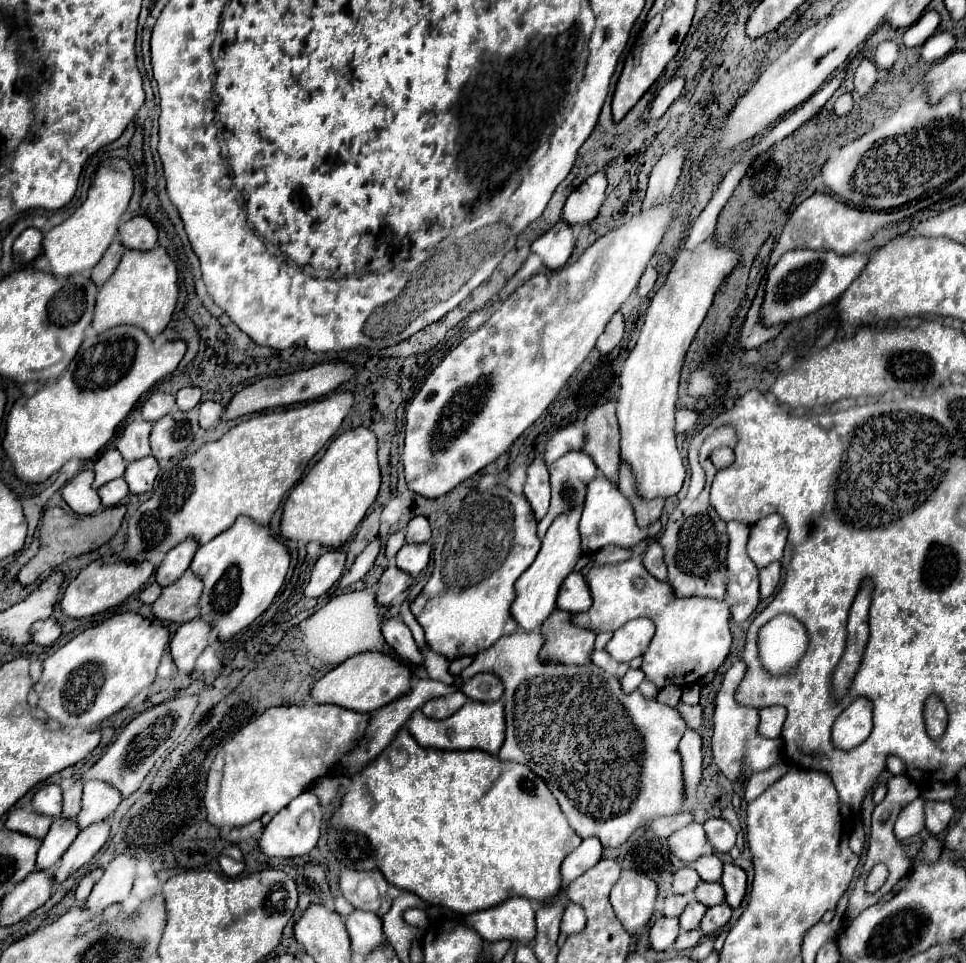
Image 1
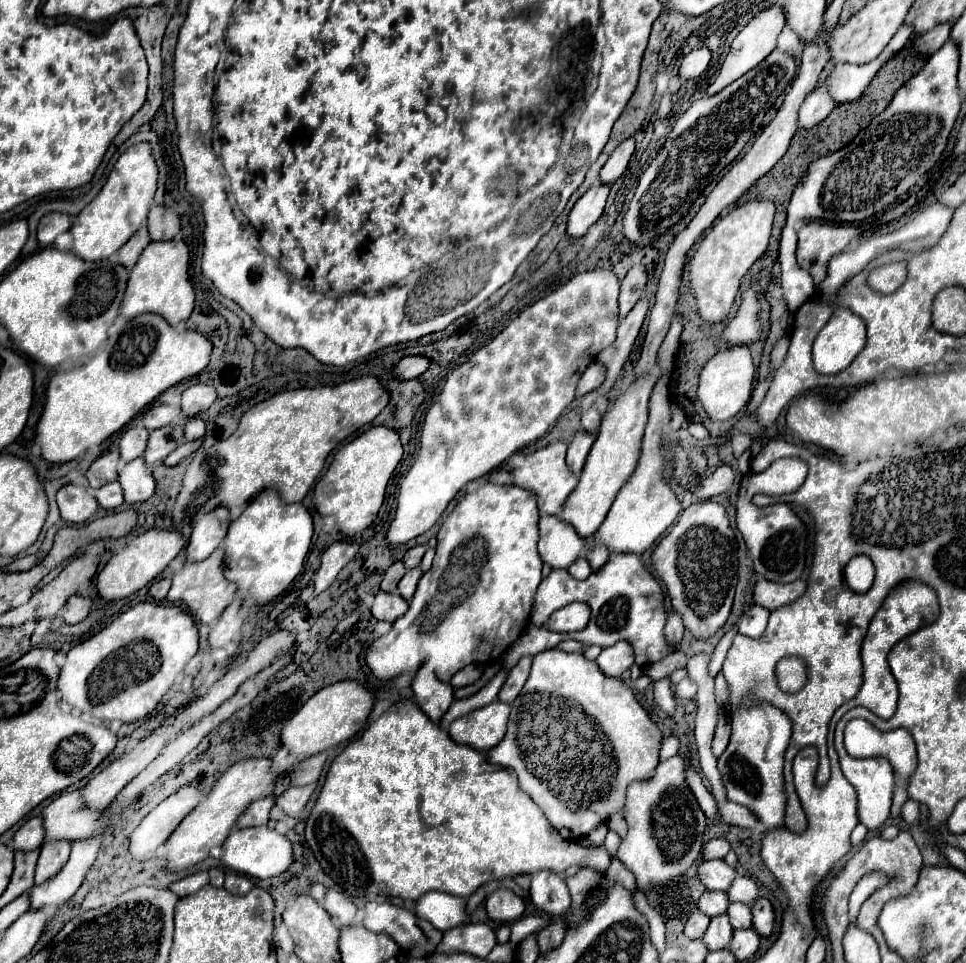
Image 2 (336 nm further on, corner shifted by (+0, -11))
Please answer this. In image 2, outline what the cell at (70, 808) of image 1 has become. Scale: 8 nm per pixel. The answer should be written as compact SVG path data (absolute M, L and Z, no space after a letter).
M65 840L59 842L49 842L41 846L41 854L37 860L37 870L35 870L35 884L43 884L45 880L51 880L57 876L57 872L65 866L69 860L71 846Z

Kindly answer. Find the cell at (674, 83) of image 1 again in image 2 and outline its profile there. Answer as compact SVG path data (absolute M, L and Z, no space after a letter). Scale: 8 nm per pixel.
M705 46L695 48L695 50L691 50L689 54L683 56L683 64L681 64L679 74L681 74L683 78L697 78L699 74L703 74L703 70L705 70L707 64L709 64L709 60L711 60L709 48L705 48Z

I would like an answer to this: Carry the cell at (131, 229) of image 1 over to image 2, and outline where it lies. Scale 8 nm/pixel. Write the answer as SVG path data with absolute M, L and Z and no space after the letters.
M153 206L149 212L149 234L151 240L169 240L181 230L181 218L163 206Z

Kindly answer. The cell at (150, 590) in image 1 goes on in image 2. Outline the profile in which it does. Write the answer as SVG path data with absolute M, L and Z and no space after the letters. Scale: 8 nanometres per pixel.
M159 578L159 580L155 580L155 582L151 584L149 594L151 594L155 600L161 602L161 600L165 600L169 588L171 588L171 578Z

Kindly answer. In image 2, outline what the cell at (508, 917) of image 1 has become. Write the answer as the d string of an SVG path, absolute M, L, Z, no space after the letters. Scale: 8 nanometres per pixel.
M505 886L493 890L487 896L485 906L487 906L489 918L495 920L495 922L499 922L499 924L511 924L511 922L519 920L521 914L523 914L523 910L525 910L523 900L513 890L509 890Z

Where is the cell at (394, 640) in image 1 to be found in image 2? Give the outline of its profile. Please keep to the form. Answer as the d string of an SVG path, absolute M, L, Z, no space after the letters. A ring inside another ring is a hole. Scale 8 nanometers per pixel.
M423 664L417 678L411 682L413 692L421 710L433 720L441 720L441 716L449 710L453 702L453 686L437 680L431 664ZM451 686L451 688L449 688Z

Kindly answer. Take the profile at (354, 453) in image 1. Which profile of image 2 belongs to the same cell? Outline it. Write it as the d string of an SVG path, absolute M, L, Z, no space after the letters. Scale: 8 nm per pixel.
M371 426L351 442L343 444L325 476L315 486L315 508L321 516L335 516L343 534L355 536L369 528L377 518L377 512L385 498L387 482L403 458L403 444L399 434L387 426Z

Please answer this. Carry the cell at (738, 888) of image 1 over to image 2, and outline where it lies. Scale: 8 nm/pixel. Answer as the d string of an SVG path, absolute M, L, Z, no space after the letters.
M759 898L753 904L753 928L763 936L769 938L775 928L775 912L767 898Z

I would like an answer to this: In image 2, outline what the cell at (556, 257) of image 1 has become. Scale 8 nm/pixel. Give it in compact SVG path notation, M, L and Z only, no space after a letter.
M593 184L573 206L571 214L569 214L569 228L567 234L573 238L583 236L589 226L593 226L599 216L603 214L603 208L607 204L607 196L609 196L611 184Z

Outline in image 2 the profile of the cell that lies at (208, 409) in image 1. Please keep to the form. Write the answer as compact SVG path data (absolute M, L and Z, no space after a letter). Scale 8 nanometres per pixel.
M195 416L195 418L189 418L189 422L185 424L185 440L199 440L205 436L205 422Z

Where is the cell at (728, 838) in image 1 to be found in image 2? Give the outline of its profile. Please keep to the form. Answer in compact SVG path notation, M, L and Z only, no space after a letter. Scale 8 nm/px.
M723 838L709 840L703 848L703 860L723 860L729 850L731 850L731 846L727 840L723 840Z

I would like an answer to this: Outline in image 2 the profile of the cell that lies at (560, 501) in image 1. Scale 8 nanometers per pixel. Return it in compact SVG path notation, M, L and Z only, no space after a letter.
M579 430L579 432L575 434L575 438L571 440L571 444L569 444L567 464L569 464L569 468L571 468L577 476L579 476L581 470L583 470L585 458L587 458L593 442L595 442L595 434L589 434L589 432L585 432L585 430Z

